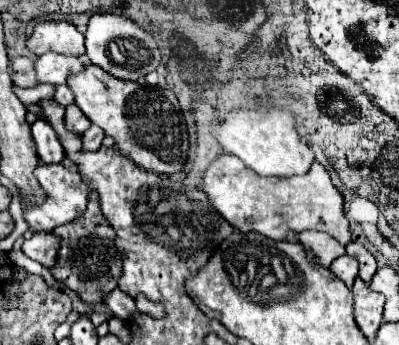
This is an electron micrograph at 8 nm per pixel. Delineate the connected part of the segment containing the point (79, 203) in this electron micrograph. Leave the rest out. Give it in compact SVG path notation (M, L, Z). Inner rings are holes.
M40 164L34 170L42 190L46 192L46 202L40 206L30 206L24 210L24 218L28 222L28 226L34 232L50 232L56 226L68 224L74 218L78 218L80 214L84 214L86 210L86 202L88 202L88 184L82 180L82 176L78 172L72 172L70 168L66 168L64 164ZM74 214L74 216L68 216Z

